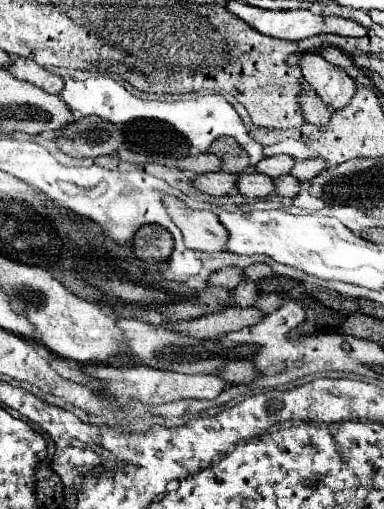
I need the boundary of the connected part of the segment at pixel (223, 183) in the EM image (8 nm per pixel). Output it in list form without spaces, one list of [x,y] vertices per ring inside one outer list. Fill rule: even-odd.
[[[210,172],[210,174],[200,174],[192,180],[192,186],[200,190],[202,194],[210,196],[226,196],[234,192],[234,178],[232,174],[226,172]]]

